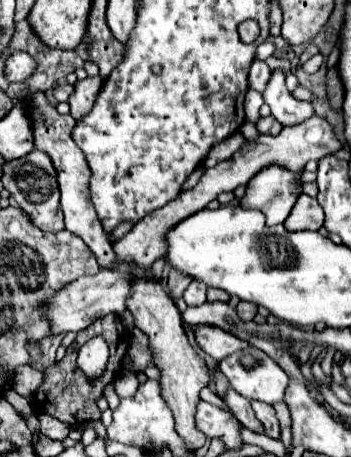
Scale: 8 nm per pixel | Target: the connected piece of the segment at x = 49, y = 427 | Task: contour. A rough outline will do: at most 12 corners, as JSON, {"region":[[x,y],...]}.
{"region":[[40,414],[40,432],[52,440],[64,440],[70,426],[48,414]]}

